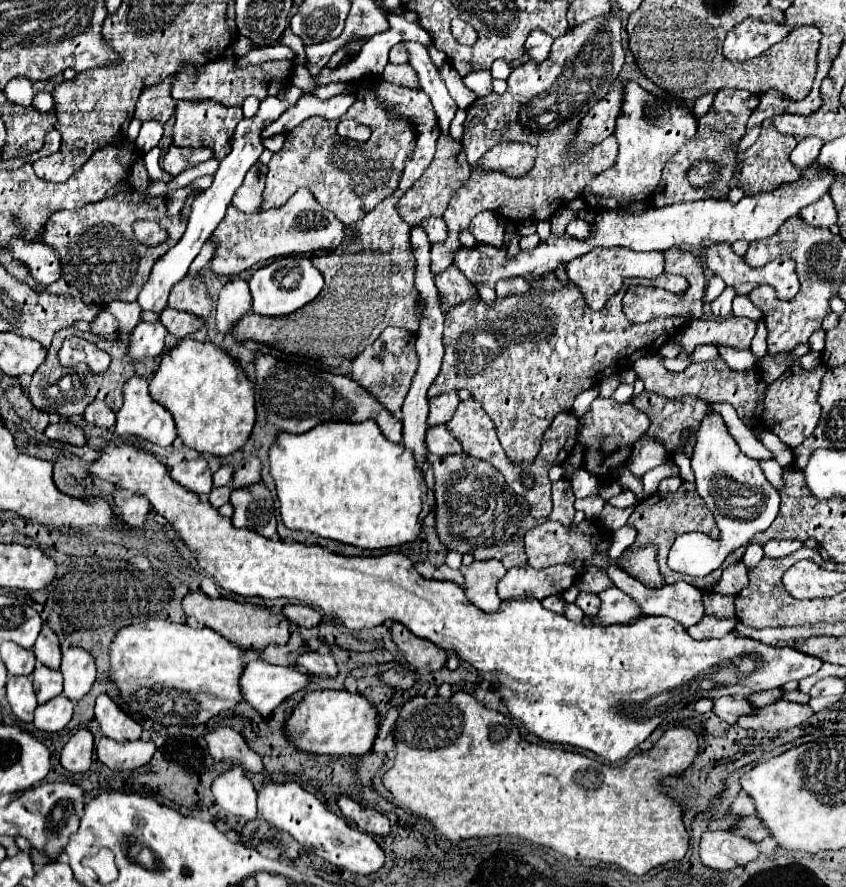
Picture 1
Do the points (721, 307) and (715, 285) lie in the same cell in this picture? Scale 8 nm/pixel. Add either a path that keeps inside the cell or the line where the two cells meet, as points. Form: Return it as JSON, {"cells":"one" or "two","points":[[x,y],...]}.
{"cells":"two","points":[[710,304],[728,286]]}

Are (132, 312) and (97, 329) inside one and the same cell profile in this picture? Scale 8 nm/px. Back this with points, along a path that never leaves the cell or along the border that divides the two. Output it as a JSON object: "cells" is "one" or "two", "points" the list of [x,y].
{"cells":"two","points":[[105,308],[106,310],[109,310],[113,314],[113,317],[115,317],[115,319],[118,321],[118,332]]}

